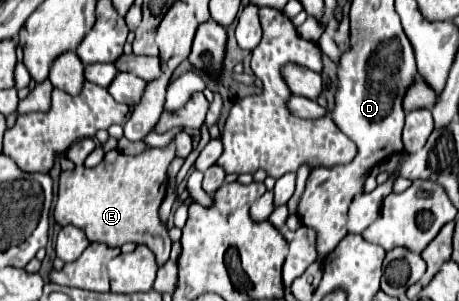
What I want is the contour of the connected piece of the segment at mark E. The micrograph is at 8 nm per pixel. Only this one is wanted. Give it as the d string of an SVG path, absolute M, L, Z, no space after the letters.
M174 143L168 145L166 149L148 149L134 157L124 155L118 149L110 149L110 151L106 151L100 165L96 165L92 169L86 169L84 165L76 165L72 171L62 171L58 177L58 195L54 201L56 225L60 225L60 227L74 225L74 227L82 229L90 243L122 247L124 243L132 241L132 243L148 245L154 251L158 263L164 265L170 257L170 237L168 237L166 225L160 223L158 207L166 195L166 181L168 181L166 171L168 171L168 165L172 159L174 159Z

